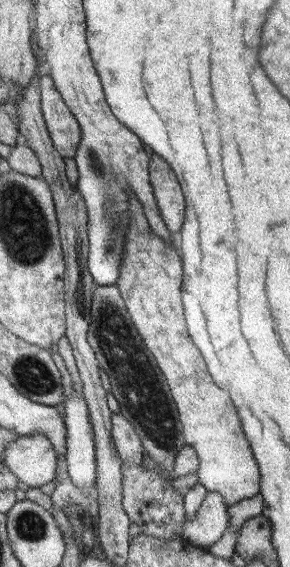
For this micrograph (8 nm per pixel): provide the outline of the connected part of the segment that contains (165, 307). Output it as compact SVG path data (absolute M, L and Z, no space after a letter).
M132 192L129 194L128 210L131 218L125 236L125 249L120 261L119 275L114 285L124 301L133 327L151 352L156 366L164 374L169 394L172 394L172 402L176 404L184 442L197 454L198 471L195 473L197 484L202 485L207 492L216 492L227 507L240 500L254 497L259 493L258 466L252 459L248 441L242 434L235 408L229 394L214 384L212 377L207 373L200 351L187 333L181 303L183 272L180 255L172 245L167 246L151 231L142 207Z

